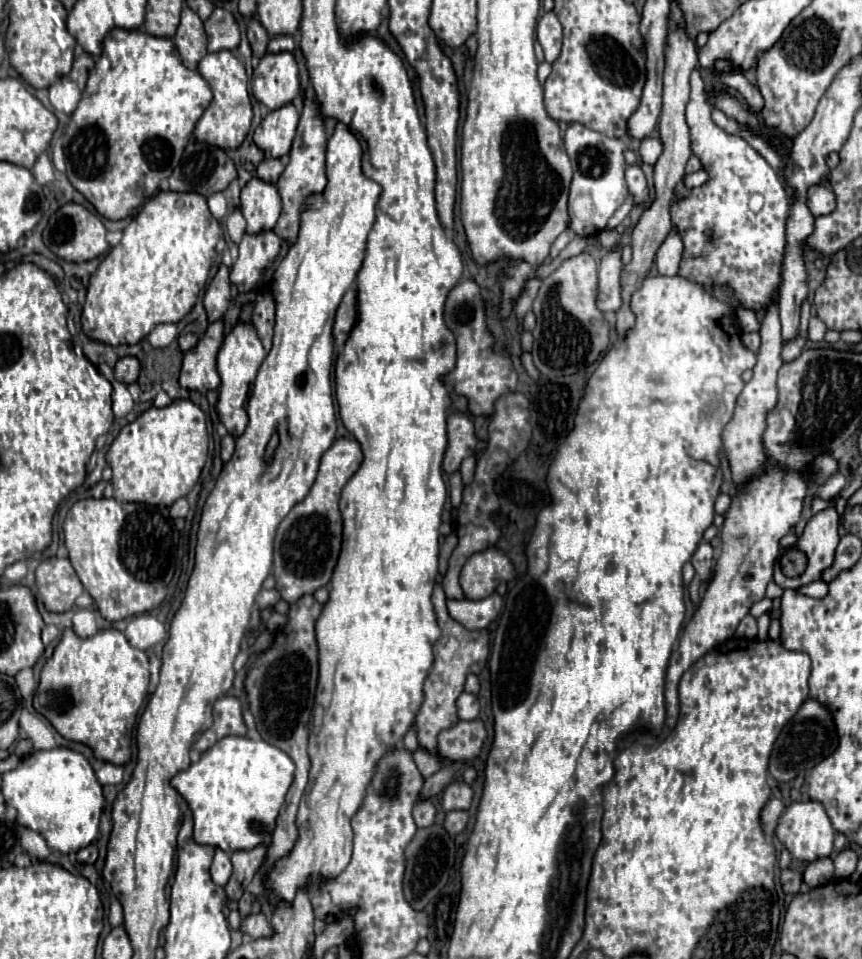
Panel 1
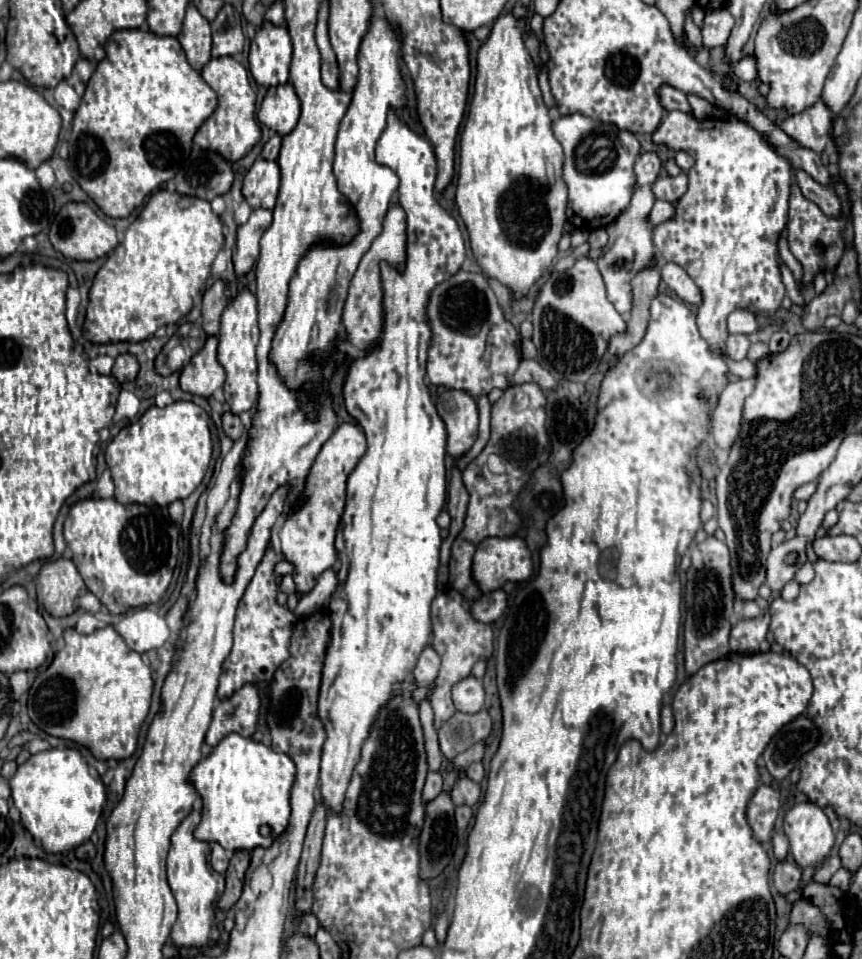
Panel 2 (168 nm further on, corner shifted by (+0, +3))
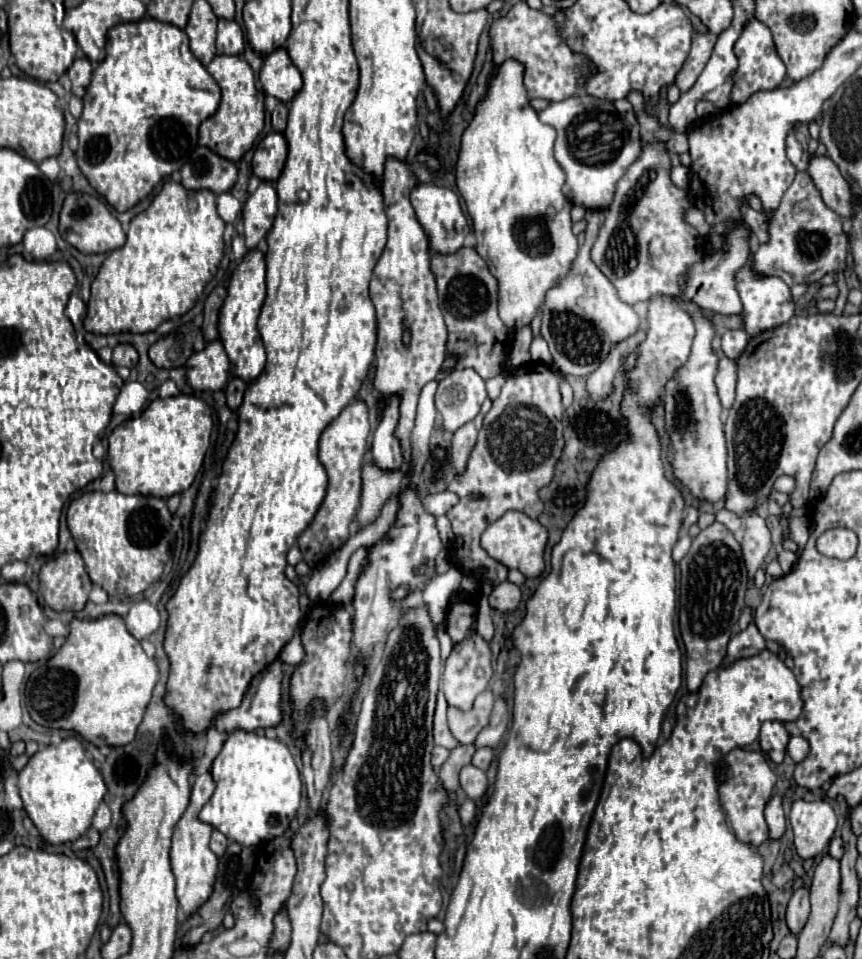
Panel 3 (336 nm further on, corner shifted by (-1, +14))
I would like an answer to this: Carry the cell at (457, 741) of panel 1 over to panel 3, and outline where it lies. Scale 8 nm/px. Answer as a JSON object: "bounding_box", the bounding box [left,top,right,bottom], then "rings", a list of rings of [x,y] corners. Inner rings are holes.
{"bounding_box":[448,690,492,744],"rings":[[[484,690],[468,712],[448,708],[448,726],[460,744],[472,744],[482,728],[486,728],[492,712],[492,690]]]}

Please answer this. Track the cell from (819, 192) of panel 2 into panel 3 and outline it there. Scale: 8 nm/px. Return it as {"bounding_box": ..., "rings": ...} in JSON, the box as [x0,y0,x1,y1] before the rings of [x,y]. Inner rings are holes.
{"bounding_box":[786,124,808,170],"rings":[[[796,124],[786,136],[786,156],[796,166],[796,170],[808,170],[808,126]]]}

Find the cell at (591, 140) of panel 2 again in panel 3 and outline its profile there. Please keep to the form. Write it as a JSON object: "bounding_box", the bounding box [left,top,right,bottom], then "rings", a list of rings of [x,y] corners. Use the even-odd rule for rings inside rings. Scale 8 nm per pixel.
{"bounding_box":[538,94,642,210],"rings":[[[590,94],[570,96],[562,102],[550,104],[538,112],[538,118],[556,128],[554,156],[566,172],[564,194],[572,204],[604,210],[612,198],[616,182],[626,168],[640,156],[642,142],[638,134],[638,120],[628,100],[600,100]]]}

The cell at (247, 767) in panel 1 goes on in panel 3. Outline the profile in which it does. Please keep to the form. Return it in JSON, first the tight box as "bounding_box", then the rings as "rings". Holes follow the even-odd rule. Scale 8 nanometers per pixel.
{"bounding_box":[200,732,302,846],"rings":[[[230,732],[210,772],[216,790],[202,808],[200,820],[212,824],[226,838],[242,846],[258,846],[282,836],[296,820],[302,782],[292,752],[284,742],[270,740],[256,732]]]}

